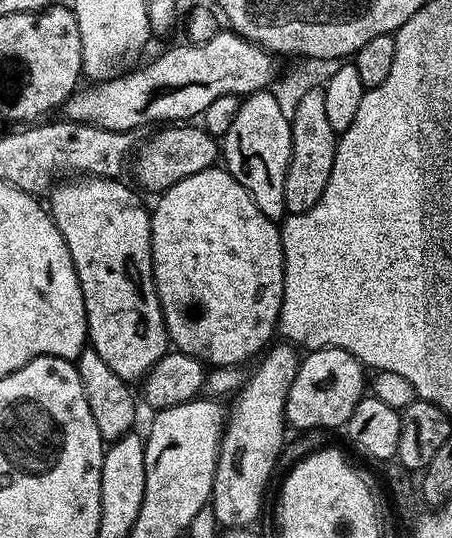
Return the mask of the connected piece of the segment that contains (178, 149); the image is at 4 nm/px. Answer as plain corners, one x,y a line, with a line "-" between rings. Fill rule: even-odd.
167,125
156,131
159,132
152,139
145,140
140,147
138,144
133,155
135,179
145,190
155,191
154,193
168,191
177,181
216,166
221,155
220,140
204,131
202,126

